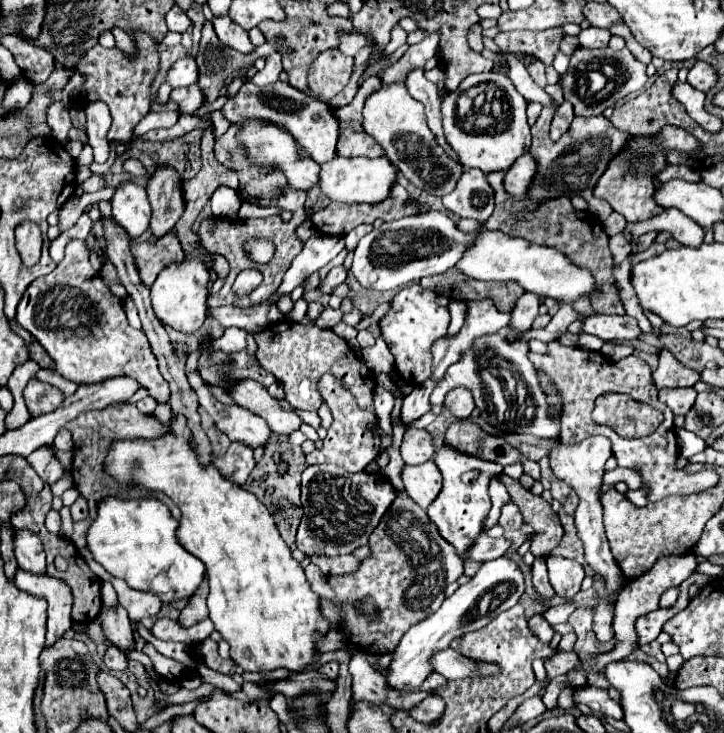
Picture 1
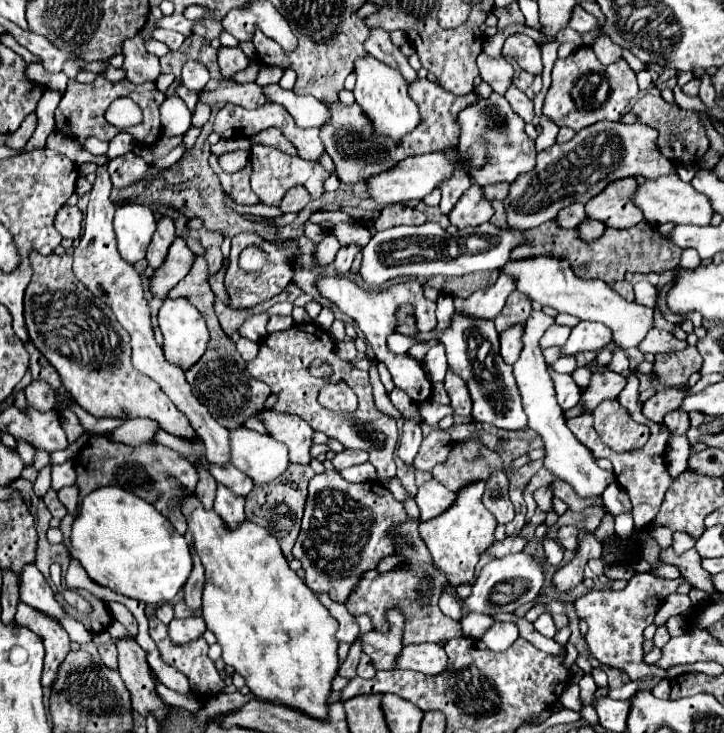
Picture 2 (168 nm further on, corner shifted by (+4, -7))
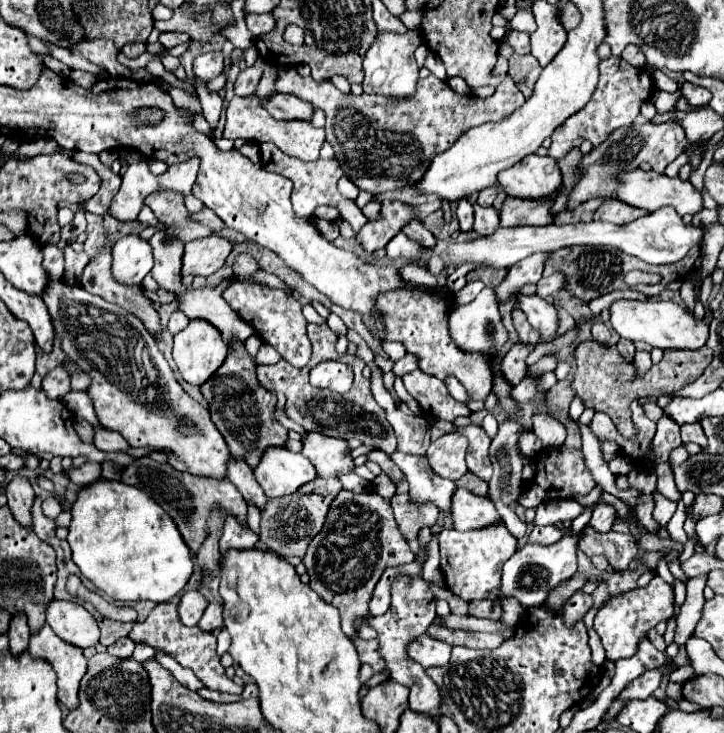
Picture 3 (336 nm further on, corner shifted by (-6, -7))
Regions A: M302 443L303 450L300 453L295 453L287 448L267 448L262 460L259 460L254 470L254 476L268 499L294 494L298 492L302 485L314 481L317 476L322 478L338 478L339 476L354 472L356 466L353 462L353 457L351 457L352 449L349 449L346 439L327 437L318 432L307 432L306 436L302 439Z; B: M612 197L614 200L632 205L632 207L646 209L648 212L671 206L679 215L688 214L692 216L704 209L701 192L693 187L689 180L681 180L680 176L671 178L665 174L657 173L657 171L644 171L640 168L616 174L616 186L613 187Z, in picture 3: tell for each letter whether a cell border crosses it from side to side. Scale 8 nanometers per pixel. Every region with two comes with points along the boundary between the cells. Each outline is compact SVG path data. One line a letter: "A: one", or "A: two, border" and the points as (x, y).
A: two, border (302, 452), (312, 463), (318, 475)
B: one

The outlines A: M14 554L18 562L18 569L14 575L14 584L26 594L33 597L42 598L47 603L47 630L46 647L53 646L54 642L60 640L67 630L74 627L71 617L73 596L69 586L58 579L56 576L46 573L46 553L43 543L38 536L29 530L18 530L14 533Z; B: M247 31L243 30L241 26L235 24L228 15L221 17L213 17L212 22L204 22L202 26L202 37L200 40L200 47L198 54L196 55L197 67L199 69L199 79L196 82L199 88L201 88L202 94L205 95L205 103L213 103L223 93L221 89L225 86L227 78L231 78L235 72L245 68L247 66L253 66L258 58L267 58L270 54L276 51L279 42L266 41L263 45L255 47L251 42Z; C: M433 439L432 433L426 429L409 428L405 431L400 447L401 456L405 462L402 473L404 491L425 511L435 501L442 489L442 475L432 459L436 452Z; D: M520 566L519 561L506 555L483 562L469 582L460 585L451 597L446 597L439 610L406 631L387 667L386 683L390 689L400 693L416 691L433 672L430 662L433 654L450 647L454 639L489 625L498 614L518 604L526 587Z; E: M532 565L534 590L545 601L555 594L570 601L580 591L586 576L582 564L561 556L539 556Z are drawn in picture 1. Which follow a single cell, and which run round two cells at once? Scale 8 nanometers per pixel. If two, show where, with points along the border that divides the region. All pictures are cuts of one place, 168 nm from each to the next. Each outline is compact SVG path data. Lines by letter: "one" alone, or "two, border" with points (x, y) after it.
A: two, border (18, 569), (31, 573), (45, 573)
B: two, border (212, 22), (213, 29), (223, 44), (242, 53), (248, 53), (255, 49)
C: two, border (432, 459), (423, 463), (405, 465)
D: one
E: two, border (546, 557), (547, 577), (556, 593)

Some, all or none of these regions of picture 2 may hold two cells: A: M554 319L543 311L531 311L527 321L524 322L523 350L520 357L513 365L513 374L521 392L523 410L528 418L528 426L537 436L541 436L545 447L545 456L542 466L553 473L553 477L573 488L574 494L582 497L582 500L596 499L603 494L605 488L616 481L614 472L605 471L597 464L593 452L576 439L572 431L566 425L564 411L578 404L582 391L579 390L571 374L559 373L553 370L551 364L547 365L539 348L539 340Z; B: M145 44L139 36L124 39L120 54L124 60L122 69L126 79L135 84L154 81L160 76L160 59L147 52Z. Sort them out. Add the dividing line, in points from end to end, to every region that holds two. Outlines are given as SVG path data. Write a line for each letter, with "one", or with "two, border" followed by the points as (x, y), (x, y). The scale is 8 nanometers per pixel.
A: two, border (547, 365), (548, 374), (554, 384), (557, 402), (564, 410)
B: one

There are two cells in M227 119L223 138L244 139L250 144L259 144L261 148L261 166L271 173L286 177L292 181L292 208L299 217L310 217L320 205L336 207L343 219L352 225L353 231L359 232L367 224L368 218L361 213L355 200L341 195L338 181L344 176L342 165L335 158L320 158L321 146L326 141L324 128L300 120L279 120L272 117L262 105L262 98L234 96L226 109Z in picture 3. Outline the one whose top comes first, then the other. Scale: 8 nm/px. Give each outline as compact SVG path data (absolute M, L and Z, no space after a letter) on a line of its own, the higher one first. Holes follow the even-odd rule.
M234 96L227 105L226 114L227 119L223 131L225 139L244 139L250 144L259 145L270 142L277 145L283 153L303 162L311 162L320 158L321 146L326 141L324 128L314 127L311 122L307 121L275 119L262 105L260 97Z
M270 142L260 144L260 148L261 166L271 173L276 173L276 175L286 177L287 180L292 181L290 201L292 201L292 208L297 216L310 217L317 206L329 205L338 209L340 216L352 225L353 231L359 232L367 224L368 218L361 213L361 208L357 207L355 200L344 197L338 191L338 181L341 176L344 176L344 172L342 165L335 158L319 158L315 161L303 162L283 153L283 151L278 149L277 145Z

